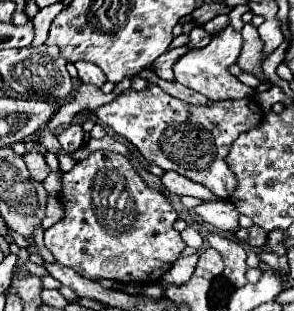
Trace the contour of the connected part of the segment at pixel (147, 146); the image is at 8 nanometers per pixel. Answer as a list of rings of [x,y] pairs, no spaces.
[[[152,81],[144,91],[122,91],[112,103],[98,107],[94,115],[114,133],[130,141],[148,163],[158,165],[164,171],[176,171],[178,175],[208,187],[220,199],[228,199],[236,189],[236,177],[224,161],[230,145],[242,131],[258,125],[264,117],[260,105],[254,99],[188,105],[164,93]]]

